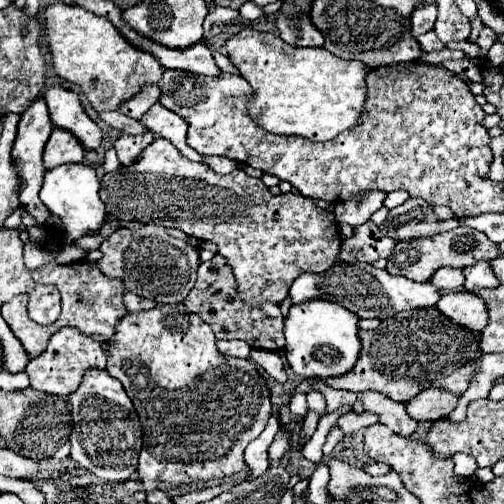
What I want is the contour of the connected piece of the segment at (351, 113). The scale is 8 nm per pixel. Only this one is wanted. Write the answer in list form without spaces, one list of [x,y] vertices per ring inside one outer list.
[[[242,29],[226,43],[226,53],[240,69],[240,75],[252,85],[254,101],[248,105],[250,117],[266,131],[278,135],[300,135],[312,141],[330,141],[338,133],[356,127],[366,117],[366,67],[362,61],[344,61],[334,53],[320,49],[300,49],[284,43],[272,33],[260,33],[254,29]]]

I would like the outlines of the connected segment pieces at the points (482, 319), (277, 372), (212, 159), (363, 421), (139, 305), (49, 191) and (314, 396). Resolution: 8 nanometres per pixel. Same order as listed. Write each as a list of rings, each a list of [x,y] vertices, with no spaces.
[[[464,291],[444,293],[440,297],[440,301],[436,303],[436,307],[446,317],[450,317],[450,321],[454,321],[474,333],[480,333],[488,323],[486,303],[482,301],[482,297],[478,297],[474,293],[464,293]]]
[[[252,349],[250,359],[254,359],[256,365],[260,365],[264,371],[268,371],[280,383],[284,383],[288,379],[280,353],[274,353],[274,351],[268,351],[268,349]]]
[[[203,155],[203,161],[220,175],[231,173],[239,166],[238,162],[224,156]]]
[[[344,413],[338,421],[336,421],[336,427],[342,431],[342,433],[346,433],[346,435],[352,435],[352,433],[356,433],[356,431],[360,431],[360,429],[364,429],[364,427],[368,427],[368,425],[372,425],[372,423],[376,423],[378,419],[376,419],[376,415],[374,413],[362,413],[362,415],[356,415],[356,413]]]
[[[124,293],[124,295],[122,295],[122,301],[124,301],[124,307],[126,307],[128,313],[136,313],[136,311],[142,311],[142,309],[152,309],[152,307],[156,307],[154,301],[142,299],[142,297],[134,295],[134,293]]]
[[[68,163],[68,165],[58,165],[54,169],[48,169],[44,173],[44,183],[40,189],[40,199],[42,203],[62,219],[66,233],[70,235],[72,241],[78,237],[98,231],[104,225],[104,203],[98,195],[98,177],[90,165],[84,163]]]
[[[310,391],[306,397],[308,397],[308,409],[310,409],[310,411],[318,413],[320,417],[324,417],[324,415],[328,413],[328,411],[326,411],[326,399],[324,399],[322,393]]]

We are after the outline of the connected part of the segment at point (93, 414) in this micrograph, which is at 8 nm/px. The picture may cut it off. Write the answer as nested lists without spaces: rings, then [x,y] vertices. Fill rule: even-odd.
[[[88,369],[82,377],[80,387],[68,395],[72,405],[72,451],[70,457],[86,467],[90,473],[106,483],[130,479],[138,465],[138,455],[142,449],[142,427],[136,409],[126,395],[122,383],[112,377],[106,369]],[[86,411],[86,413],[74,413]]]

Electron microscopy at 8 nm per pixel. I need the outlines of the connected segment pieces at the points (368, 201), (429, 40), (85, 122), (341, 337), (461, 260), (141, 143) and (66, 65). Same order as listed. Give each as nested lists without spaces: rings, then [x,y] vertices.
[[[368,193],[360,201],[342,201],[334,207],[334,213],[340,223],[358,227],[358,225],[370,221],[370,217],[382,207],[384,197],[386,197],[386,193]]]
[[[428,31],[428,33],[422,33],[422,35],[418,35],[418,37],[416,37],[416,41],[422,45],[422,49],[424,49],[426,53],[430,53],[430,51],[442,51],[442,49],[446,49],[446,45],[444,45],[442,41],[438,41],[438,35],[436,35],[434,31]]]
[[[52,87],[44,93],[44,101],[48,105],[50,119],[56,127],[72,131],[86,149],[96,149],[100,145],[102,131],[86,115],[78,93],[64,87]]]
[[[308,301],[306,305],[292,305],[290,315],[284,321],[286,335],[286,359],[296,375],[302,377],[340,377],[354,369],[362,341],[358,335],[358,317],[344,309],[342,305],[334,305],[330,301]]]
[[[456,227],[452,231],[444,231],[432,237],[420,237],[414,241],[400,241],[394,247],[394,253],[388,257],[388,267],[386,271],[392,275],[402,275],[408,277],[412,281],[428,281],[432,277],[432,273],[438,267],[468,267],[474,265],[478,261],[490,261],[494,257],[500,255],[498,245],[494,245],[482,231],[478,229],[470,229],[470,227]]]
[[[148,133],[144,135],[122,135],[120,139],[116,139],[114,149],[118,153],[118,159],[122,165],[132,165],[136,163],[136,159],[140,157],[140,153],[154,141],[154,137]]]
[[[62,1],[48,5],[46,41],[54,57],[54,71],[78,83],[98,113],[116,109],[116,105],[130,99],[142,83],[158,83],[164,73],[152,53],[134,47],[106,17],[88,13],[78,5],[66,5]]]

